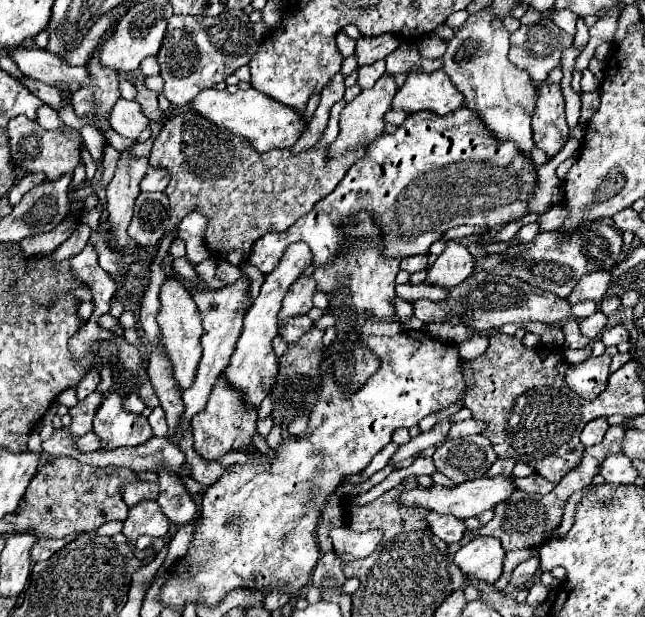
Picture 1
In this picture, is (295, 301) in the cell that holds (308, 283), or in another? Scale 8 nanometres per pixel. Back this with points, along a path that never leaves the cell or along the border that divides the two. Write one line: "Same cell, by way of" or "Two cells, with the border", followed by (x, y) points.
Same cell, by way of (304, 292)

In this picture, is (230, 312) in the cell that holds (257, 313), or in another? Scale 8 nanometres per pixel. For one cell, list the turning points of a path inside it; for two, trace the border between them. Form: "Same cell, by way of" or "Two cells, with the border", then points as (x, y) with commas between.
Two cells, with the border (221, 377), (227, 363), (230, 361), (230, 356), (234, 353), (235, 343), (237, 343), (242, 331), (243, 319), (248, 308), (251, 306), (251, 302)

